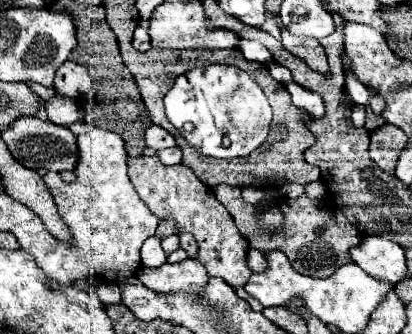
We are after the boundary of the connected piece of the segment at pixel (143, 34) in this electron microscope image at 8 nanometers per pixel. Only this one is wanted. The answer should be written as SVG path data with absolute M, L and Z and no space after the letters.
M141 20L137 30L135 30L135 36L133 36L133 46L141 52L149 50L151 48L151 40L149 40L149 22L147 20Z

